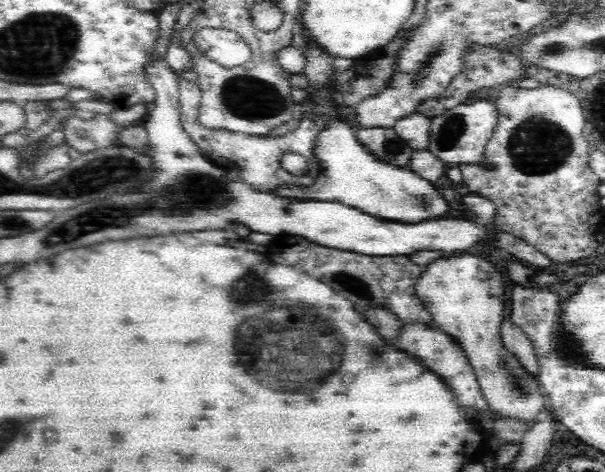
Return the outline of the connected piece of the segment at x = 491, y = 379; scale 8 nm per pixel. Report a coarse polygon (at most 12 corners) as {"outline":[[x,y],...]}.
{"outline":[[484,255],[415,289],[492,411],[532,423],[546,392],[502,343],[504,274]]}

